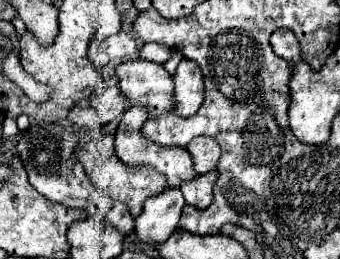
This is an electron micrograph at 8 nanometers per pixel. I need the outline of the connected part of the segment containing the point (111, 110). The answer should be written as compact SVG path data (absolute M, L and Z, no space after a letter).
M106 88L94 102L92 102L94 110L100 116L100 122L106 124L110 120L114 120L116 116L120 116L126 108L128 108L128 100L126 96L120 92L120 88Z

